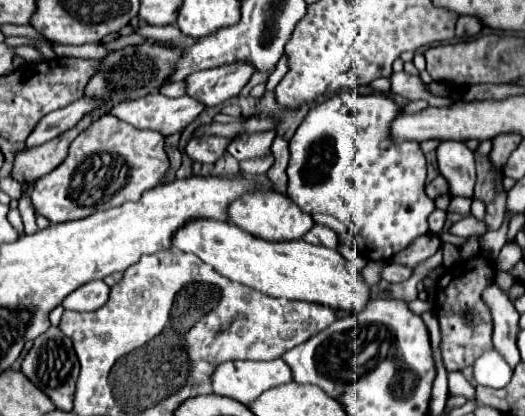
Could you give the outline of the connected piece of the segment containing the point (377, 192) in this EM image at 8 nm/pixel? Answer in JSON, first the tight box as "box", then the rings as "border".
{"box":[287,92,435,260],"border":[[[341,92],[309,110],[303,124],[289,142],[291,160],[287,168],[287,196],[307,214],[331,214],[341,220],[357,240],[357,252],[367,260],[391,260],[413,240],[429,232],[427,218],[435,210],[435,202],[425,194],[425,156],[419,144],[391,144],[387,124],[401,110],[383,94]]]}

